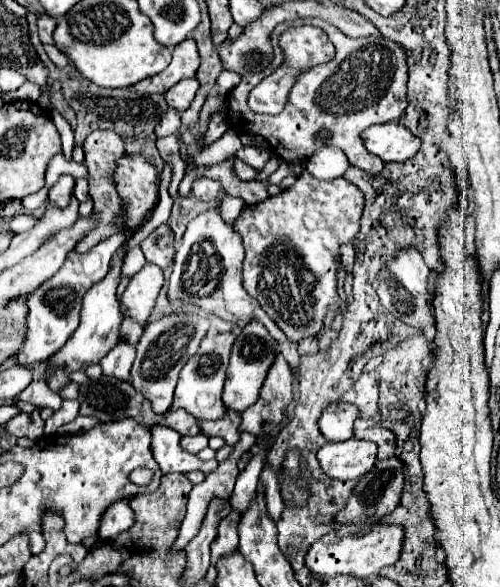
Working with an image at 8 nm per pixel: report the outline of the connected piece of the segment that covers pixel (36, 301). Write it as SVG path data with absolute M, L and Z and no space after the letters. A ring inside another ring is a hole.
M131 233L113 234L111 238L99 242L97 246L93 246L89 252L83 252L83 254L69 252L61 270L29 294L25 342L23 342L21 350L17 352L17 356L13 356L13 358L17 358L19 364L31 364L31 362L47 360L51 354L55 354L67 342L67 338L73 336L73 330L77 330L79 320L81 320L79 312L81 312L81 302L83 302L85 292L107 274L111 256L115 254L115 250L123 244L123 240L129 234Z

